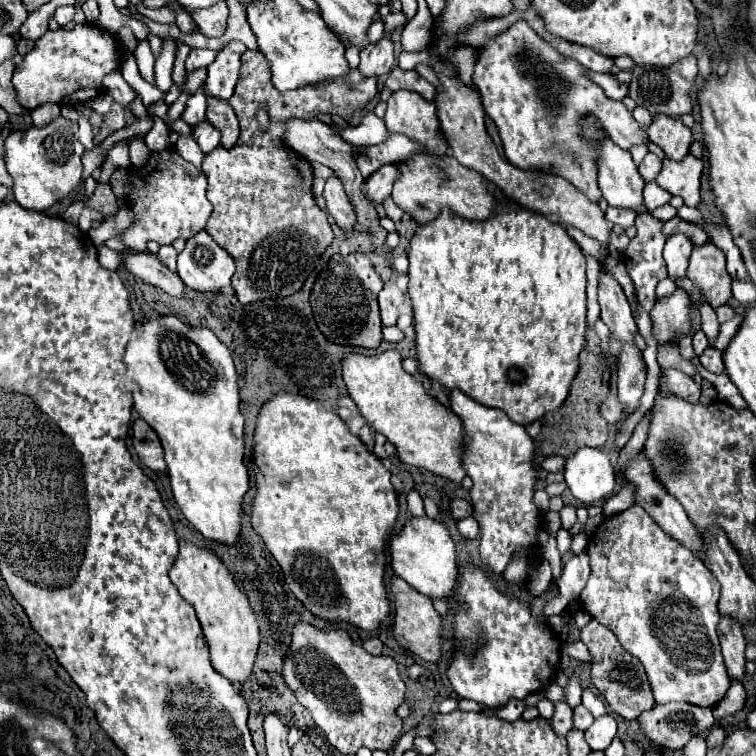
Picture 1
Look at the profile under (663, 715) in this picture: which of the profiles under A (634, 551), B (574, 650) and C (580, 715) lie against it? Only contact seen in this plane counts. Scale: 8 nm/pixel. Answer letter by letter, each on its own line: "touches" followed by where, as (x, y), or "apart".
A: touches (684, 702)
B: apart
C: apart

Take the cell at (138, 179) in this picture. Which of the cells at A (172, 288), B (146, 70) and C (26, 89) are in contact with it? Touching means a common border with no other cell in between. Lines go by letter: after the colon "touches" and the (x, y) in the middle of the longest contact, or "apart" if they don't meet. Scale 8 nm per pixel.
A: touches (136, 251)
B: apart
C: apart

